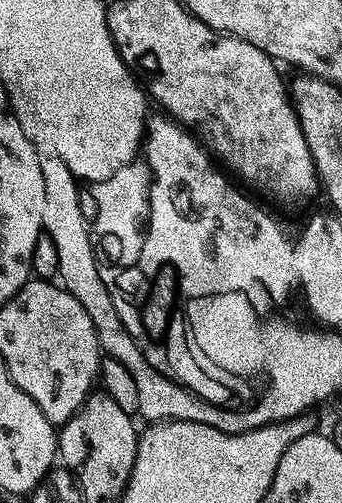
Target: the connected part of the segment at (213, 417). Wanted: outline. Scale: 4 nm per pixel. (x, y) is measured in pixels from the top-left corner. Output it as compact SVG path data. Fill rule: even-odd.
M99 261L92 266L60 266L58 277L61 278L59 281L63 289L76 297L82 304L82 308L86 308L86 312L94 320L101 351L107 357L121 362L130 372L130 376L134 376L134 384L138 384L139 417L144 417L148 424L193 422L214 428L224 426L224 414L220 414L220 410L212 410L212 406L204 406L204 402L196 402L198 395L190 391L180 394L176 386L168 386L164 378L156 378L156 374L152 374L152 370L144 366L144 358L140 358L140 350L136 350L134 336L130 336L130 332L122 324L118 316L118 308L102 280Z

